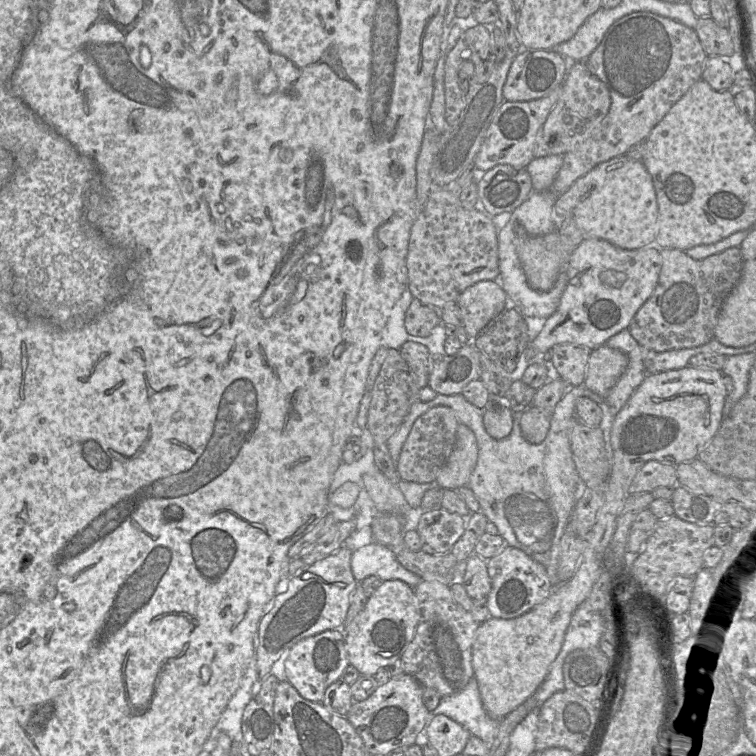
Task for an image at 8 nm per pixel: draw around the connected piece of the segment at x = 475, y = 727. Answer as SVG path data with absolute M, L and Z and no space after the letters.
M472 677L460 692L442 697L439 705L431 713L444 714L463 725L472 735L479 737L487 743L489 748L497 736L501 721L491 718L486 712L482 703L478 682L475 677Z

